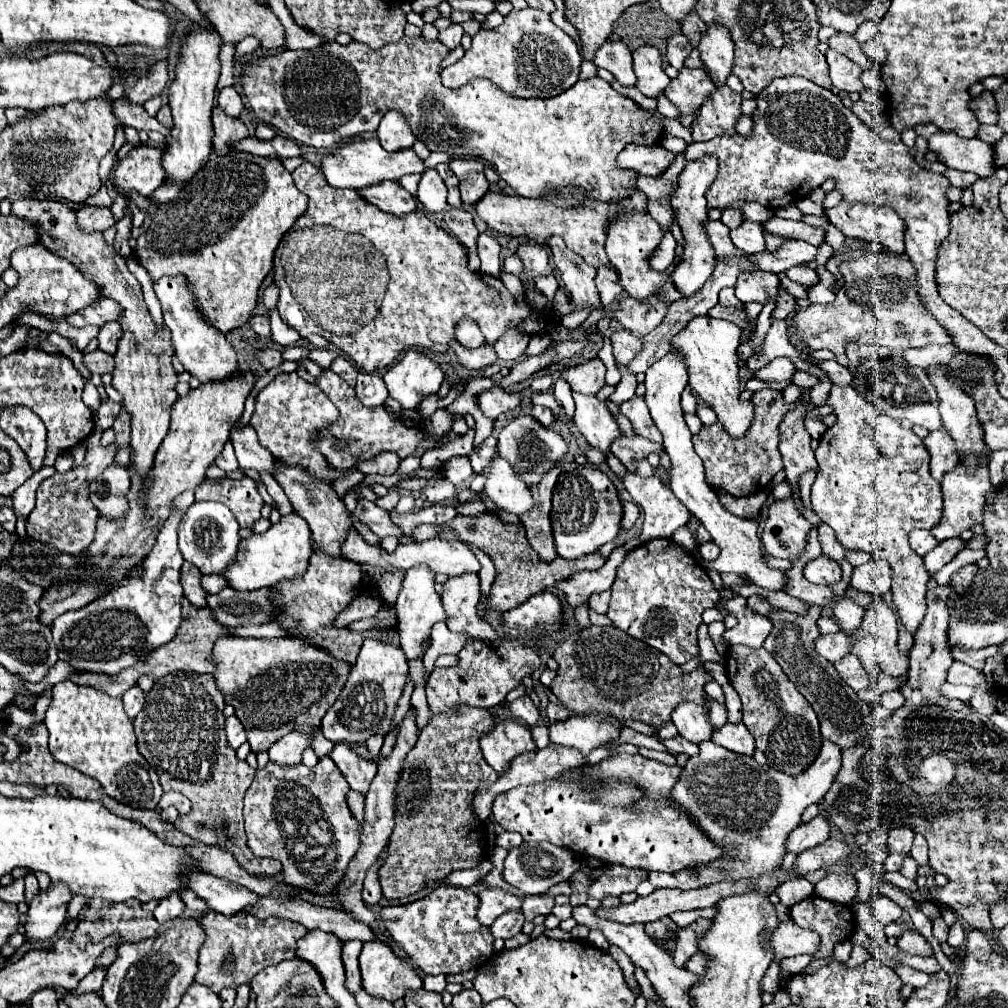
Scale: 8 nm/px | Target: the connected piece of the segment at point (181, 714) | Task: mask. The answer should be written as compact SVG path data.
M168 673L154 683L142 711L134 719L138 751L158 773L162 789L166 783L166 789L176 789L192 801L190 813L174 821L176 829L206 845L218 845L230 851L238 865L254 877L274 877L282 871L282 865L274 859L254 857L246 845L242 799L254 779L254 769L230 749L222 709L224 697L214 677L200 673Z

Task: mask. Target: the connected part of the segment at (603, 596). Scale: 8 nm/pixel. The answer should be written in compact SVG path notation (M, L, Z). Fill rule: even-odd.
M610 591L592 593L592 595L588 597L588 605L590 605L590 609L594 609L596 613L606 613L608 601L610 601Z

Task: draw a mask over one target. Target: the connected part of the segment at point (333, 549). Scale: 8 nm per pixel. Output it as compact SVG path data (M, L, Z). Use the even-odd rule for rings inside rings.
M278 463L276 469L278 469L278 473L274 475L276 481L286 491L286 497L292 501L296 513L308 521L316 547L322 549L324 553L330 553L332 557L342 557L342 553L340 553L342 541L346 541L350 529L354 529L354 523L350 519L352 513L348 511L344 501L324 481L320 481L316 477L308 477L300 467L290 469L290 467L284 467L282 463ZM298 483L312 483L312 485L298 485Z

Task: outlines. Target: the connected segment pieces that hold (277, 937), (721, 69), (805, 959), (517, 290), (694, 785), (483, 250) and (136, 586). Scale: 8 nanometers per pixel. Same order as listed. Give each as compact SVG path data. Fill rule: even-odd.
M208 911L200 919L200 925L208 937L200 951L196 981L212 987L216 993L220 993L222 987L238 989L242 983L250 983L258 971L278 965L284 959L292 959L296 955L296 941L308 931L304 925L280 917L262 921L248 913L222 915L216 911Z
M710 25L698 45L704 69L716 85L724 85L734 63L734 45L730 33L720 25Z
M796 955L792 959L784 959L780 967L782 971L788 971L788 973L800 973L808 963L810 963L810 955Z
M500 273L500 277L502 277L502 283L506 285L506 289L510 291L510 295L512 297L518 297L518 295L522 295L522 281L518 279L518 277L514 277L514 275L506 275L506 273Z
M826 739L822 741L816 761L800 775L786 775L772 767L764 771L764 767L752 757L736 755L712 741L700 743L700 755L690 757L672 789L672 797L708 837L720 841L728 849L728 855L708 865L700 865L698 885L706 887L724 879L736 881L742 877L758 877L766 871L778 869L780 859L786 853L784 841L788 833L798 827L804 809L826 795L840 763L842 749ZM722 869L728 869L730 873L722 875Z
M480 233L478 235L478 257L482 261L480 273L498 277L498 263L500 263L500 245L494 237Z
M178 509L170 511L152 551L142 561L142 577L126 581L126 585L118 585L92 603L68 611L54 621L52 637L60 659L68 661L78 671L118 675L118 671L136 665L142 657L148 657L154 649L174 639L180 625L182 599L180 567L184 559L178 551L178 525L182 517L184 513L178 513Z

